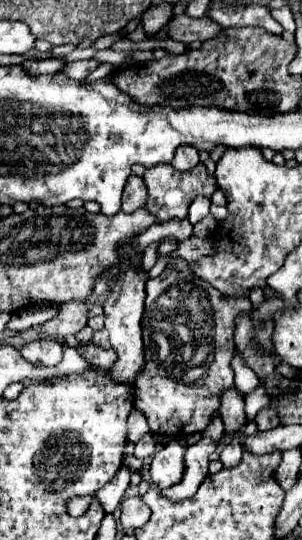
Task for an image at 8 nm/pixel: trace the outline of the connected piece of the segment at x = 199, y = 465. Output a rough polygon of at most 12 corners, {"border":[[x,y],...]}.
{"border":[[202,438],[184,452],[184,476],[164,488],[168,500],[196,494],[208,474],[214,440]]}

